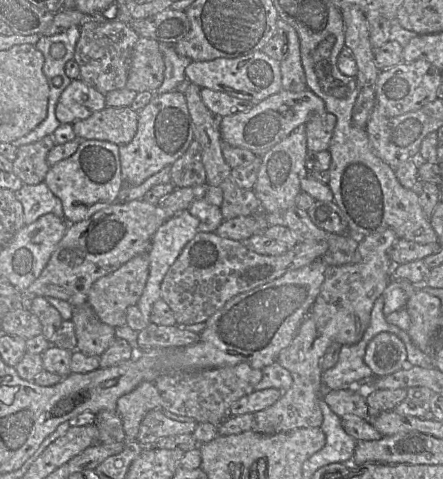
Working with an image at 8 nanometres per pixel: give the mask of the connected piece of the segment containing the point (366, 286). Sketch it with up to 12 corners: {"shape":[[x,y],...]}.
{"shape":[[392,229],[358,239],[360,262],[327,266],[278,362],[292,386],[228,417],[221,436],[323,423],[321,360],[358,343],[394,279]]}

